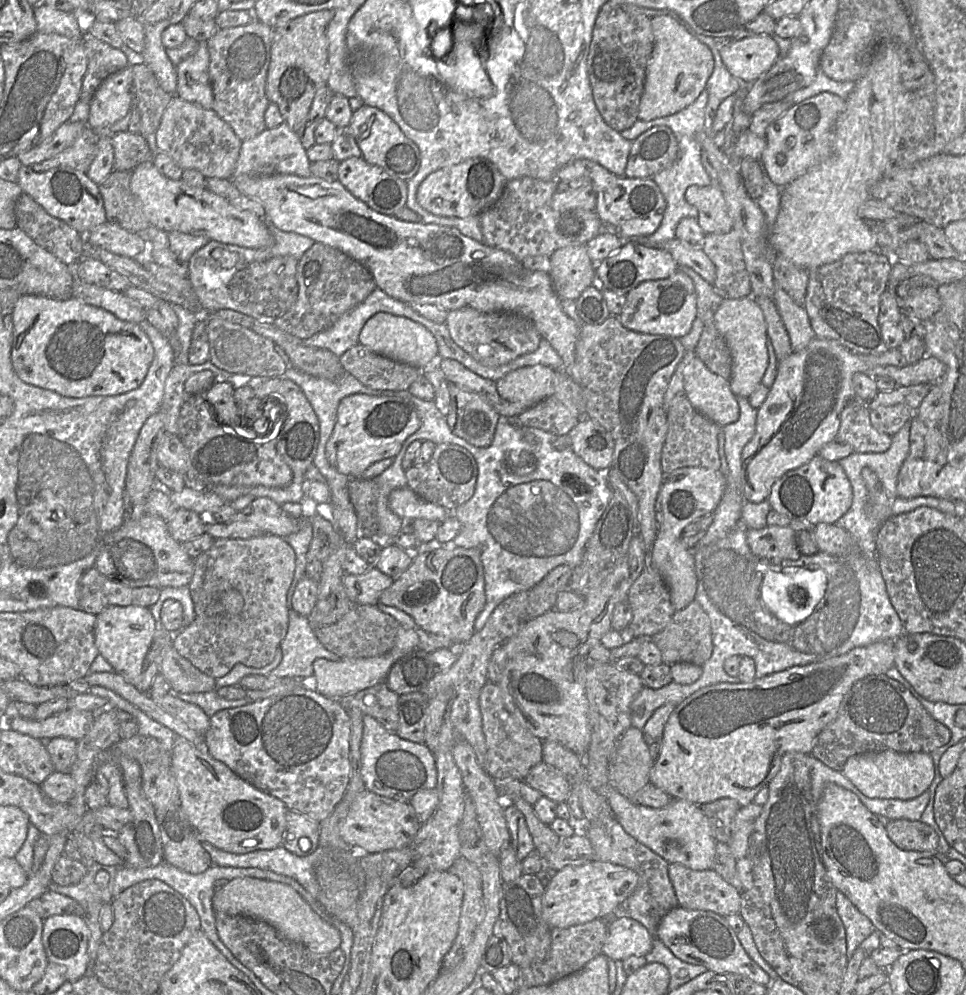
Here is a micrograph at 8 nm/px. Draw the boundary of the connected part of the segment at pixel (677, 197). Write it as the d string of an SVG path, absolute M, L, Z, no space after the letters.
M679 136L677 141L679 144L679 154L676 161L669 168L653 176L653 180L658 185L666 201L666 209L662 222L653 234L646 238L631 239L631 241L638 241L641 244L652 247L660 247L663 243L676 238L676 228L682 219L697 219L698 210L687 201L685 196L686 191L690 186L708 186L713 181L701 161L701 143L698 143L698 140L690 140L689 143L685 136Z

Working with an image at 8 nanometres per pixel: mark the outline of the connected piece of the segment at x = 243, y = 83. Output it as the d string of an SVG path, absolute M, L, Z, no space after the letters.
M257 20L238 27L219 29L208 40L209 79L213 89L212 109L242 140L251 139L266 129L264 114L269 105L265 93L271 60L274 29Z

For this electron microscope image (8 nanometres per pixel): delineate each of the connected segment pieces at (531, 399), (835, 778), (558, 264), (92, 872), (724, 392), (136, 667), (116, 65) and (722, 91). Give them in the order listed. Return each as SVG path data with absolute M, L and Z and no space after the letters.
M533 365L513 370L496 381L499 395L525 409L553 394L557 370Z
M808 754L807 765L810 768L811 793L815 802L821 798L827 784L836 784L852 791L863 803L863 797L866 796L862 794L841 771L831 769L810 754Z
M585 245L566 246L550 256L549 274L561 300L576 300L586 288L596 283L596 264L589 258Z
M94 863L91 867L87 867L87 872L79 883L60 886L51 882L48 889L76 900L84 910L82 918L89 929L89 970L87 974L93 972L98 946L103 935L100 927L100 910L102 906L112 903L114 899L112 889L116 869L115 866Z
M695 355L685 368L684 386L690 404L717 425L737 421L739 407L729 381L711 372Z
M109 606L96 616L95 644L100 655L114 671L138 689L142 665L157 634L157 625L149 608Z
M87 29L81 36L87 56L87 70L82 81L79 100L91 102L95 91L111 74L129 66L120 50L97 39Z
M669 10L668 16L678 18L688 33L707 45L713 54L714 68L706 83L708 103L705 109L705 132L707 135L714 135L712 133L712 124L720 103L728 96L735 95L742 90L742 83L731 75L723 64L719 51L719 43L716 39L696 32L672 10Z

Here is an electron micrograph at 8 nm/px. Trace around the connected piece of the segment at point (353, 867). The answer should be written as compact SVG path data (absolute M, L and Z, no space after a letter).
M441 747L433 753L437 769L437 784L435 790L438 793L439 803L433 815L422 824L414 840L407 846L398 850L385 850L376 853L357 853L353 849L336 849L332 847L318 846L311 854L305 856L296 855L282 845L271 850L257 850L245 854L233 854L214 847L212 844L200 841L203 849L209 854L212 864L219 867L235 868L261 868L289 876L298 881L316 900L325 913L354 928L360 925L358 903L364 891L367 877L381 877L391 887L398 885L411 885L429 871L447 871L454 861L460 856L459 825L465 806L465 788L461 772L456 766L452 747Z

